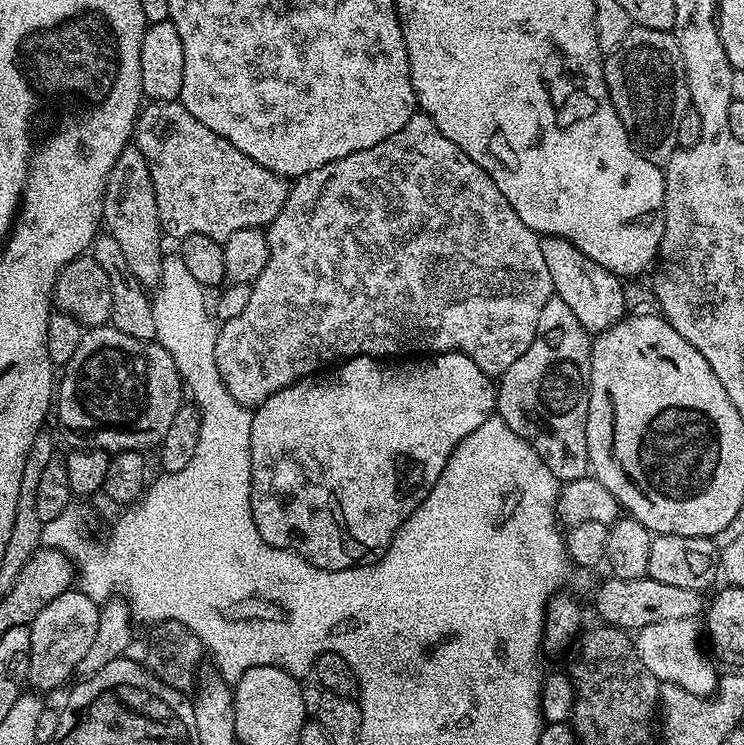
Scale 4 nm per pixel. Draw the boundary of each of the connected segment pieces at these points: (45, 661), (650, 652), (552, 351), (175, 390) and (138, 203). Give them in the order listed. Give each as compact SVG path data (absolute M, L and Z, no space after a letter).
M71 588L54 598L45 610L32 620L31 660L28 667L29 685L40 692L47 692L73 677L75 666L89 650L97 634L100 606L97 601L78 588Z
M677 618L671 622L654 622L654 626L646 626L635 633L634 643L638 658L642 658L642 666L646 666L646 670L650 670L656 680L677 684L682 686L682 690L690 690L690 694L699 696L710 696L716 691L717 665L706 651L699 619Z
M553 295L542 306L534 342L498 380L496 406L498 414L550 466L556 479L567 482L589 475L586 450L588 417L588 383L592 365L592 340L574 318L570 306Z
M111 326L85 330L78 342L78 350L74 350L74 358L70 358L70 362L63 365L62 372L64 372L64 377L61 380L59 377L58 387L54 392L54 420L56 416L56 424L60 427L60 436L69 444L67 447L72 450L97 448L103 452L115 454L118 452L147 453L149 451L148 448L152 448L152 450L159 449L162 438L166 438L166 430L170 430L170 422L174 422L174 414L178 414L180 405L186 396L185 389L182 387L178 366L174 366L174 358L170 358L170 354L166 354L166 350L161 344L157 344L155 340L130 338L130 334L122 334L122 330Z
M135 146L124 148L115 159L114 166L110 166L102 198L102 224L107 235L114 237L122 245L126 263L130 265L130 274L138 278L145 290L157 288L162 278L162 262L166 252L165 249L160 249L162 229L154 182L150 178L150 166Z

